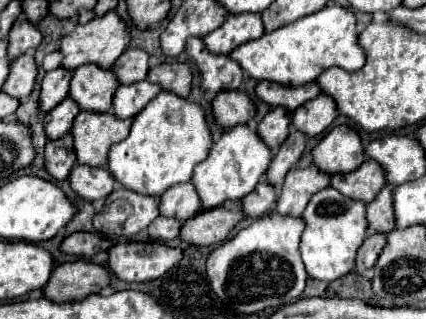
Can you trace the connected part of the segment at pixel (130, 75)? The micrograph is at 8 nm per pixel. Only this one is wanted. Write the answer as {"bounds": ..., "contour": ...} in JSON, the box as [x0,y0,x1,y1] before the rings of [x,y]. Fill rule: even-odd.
{"bounds":[112,48,148,84],"contour":[[[128,48],[122,56],[114,62],[112,72],[116,74],[120,84],[136,84],[146,78],[148,72],[148,54],[144,50]]]}

